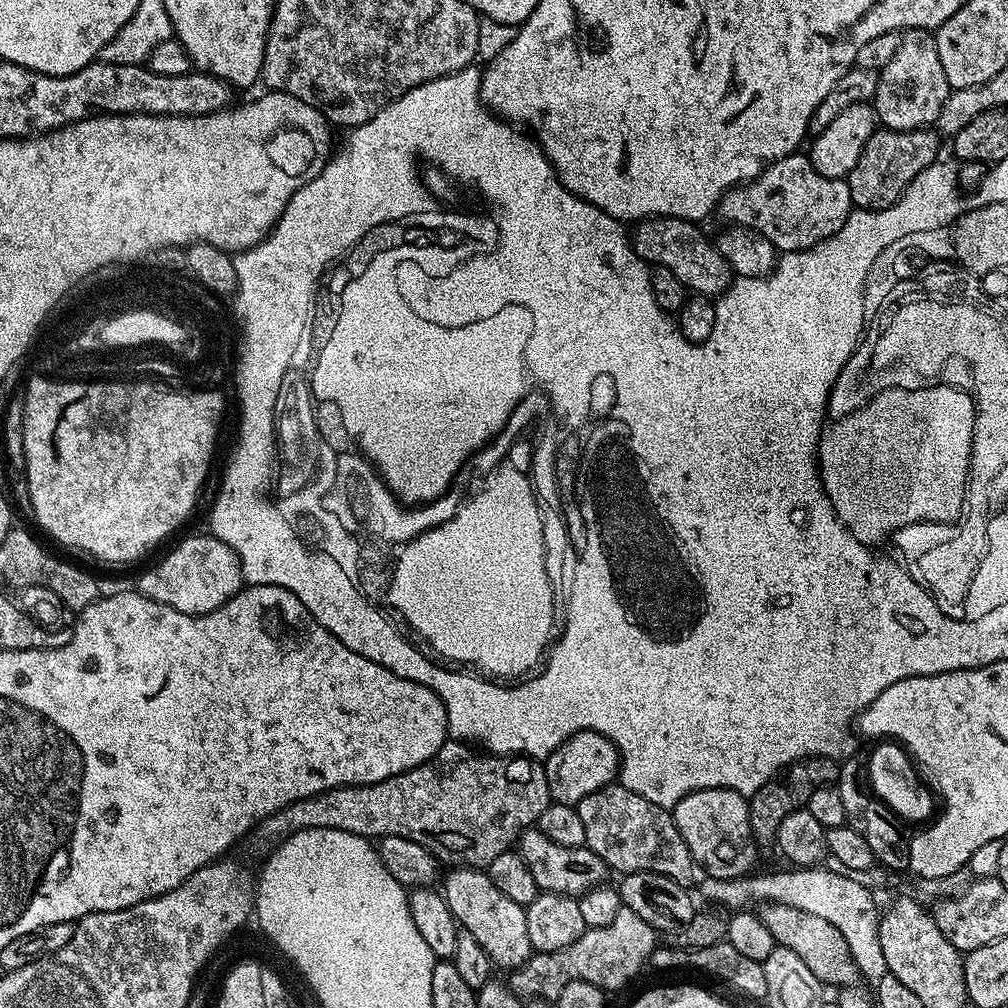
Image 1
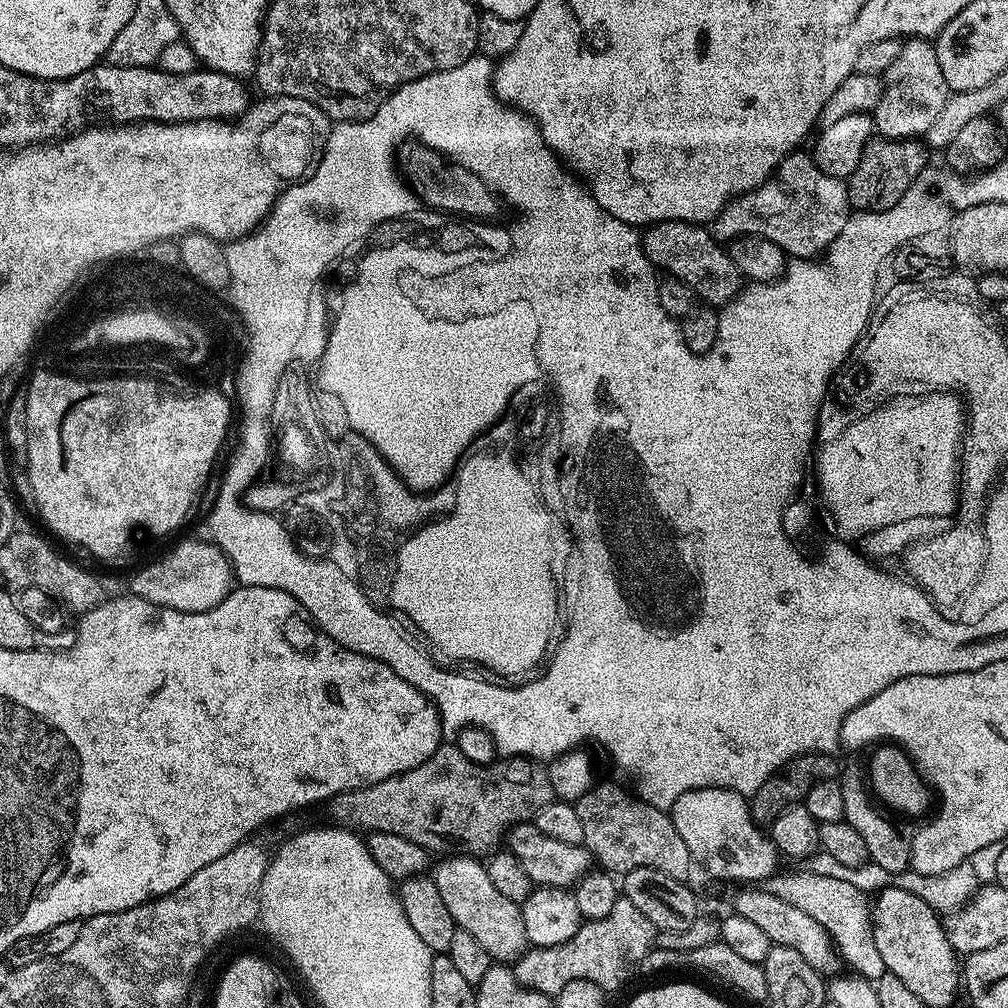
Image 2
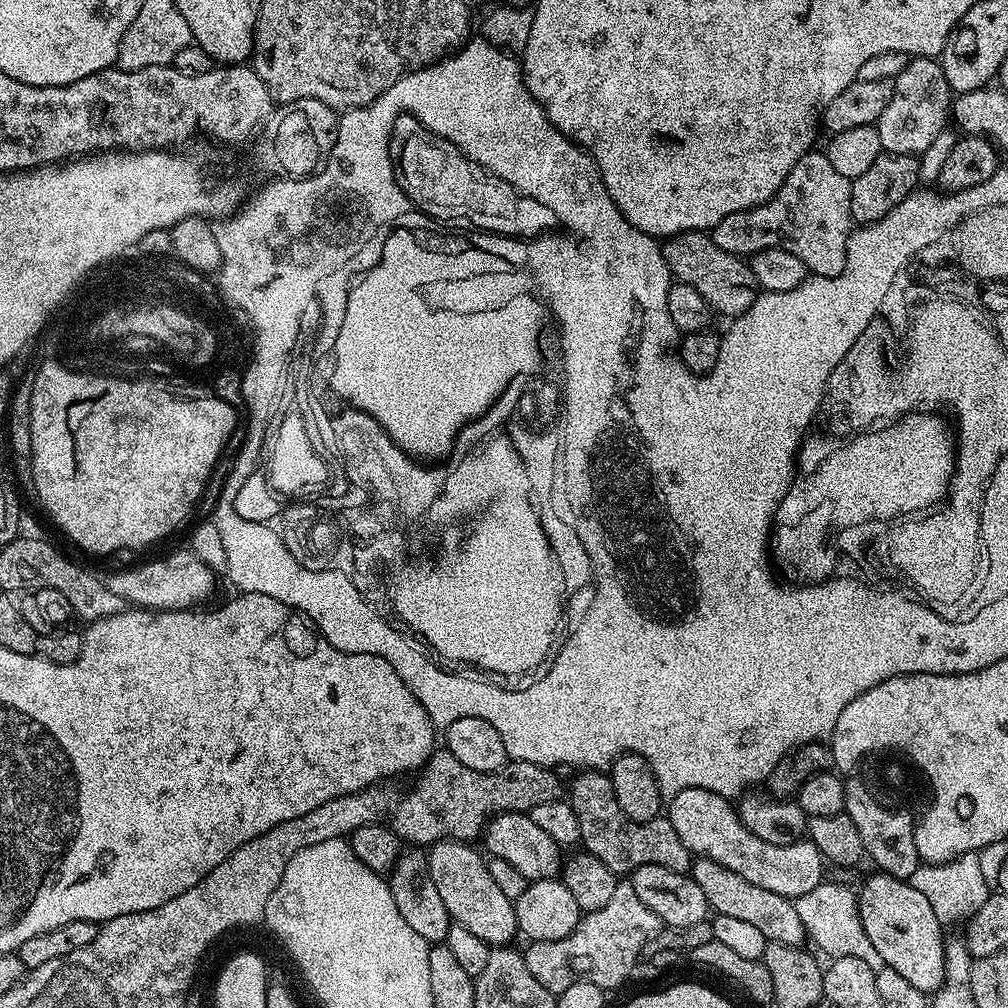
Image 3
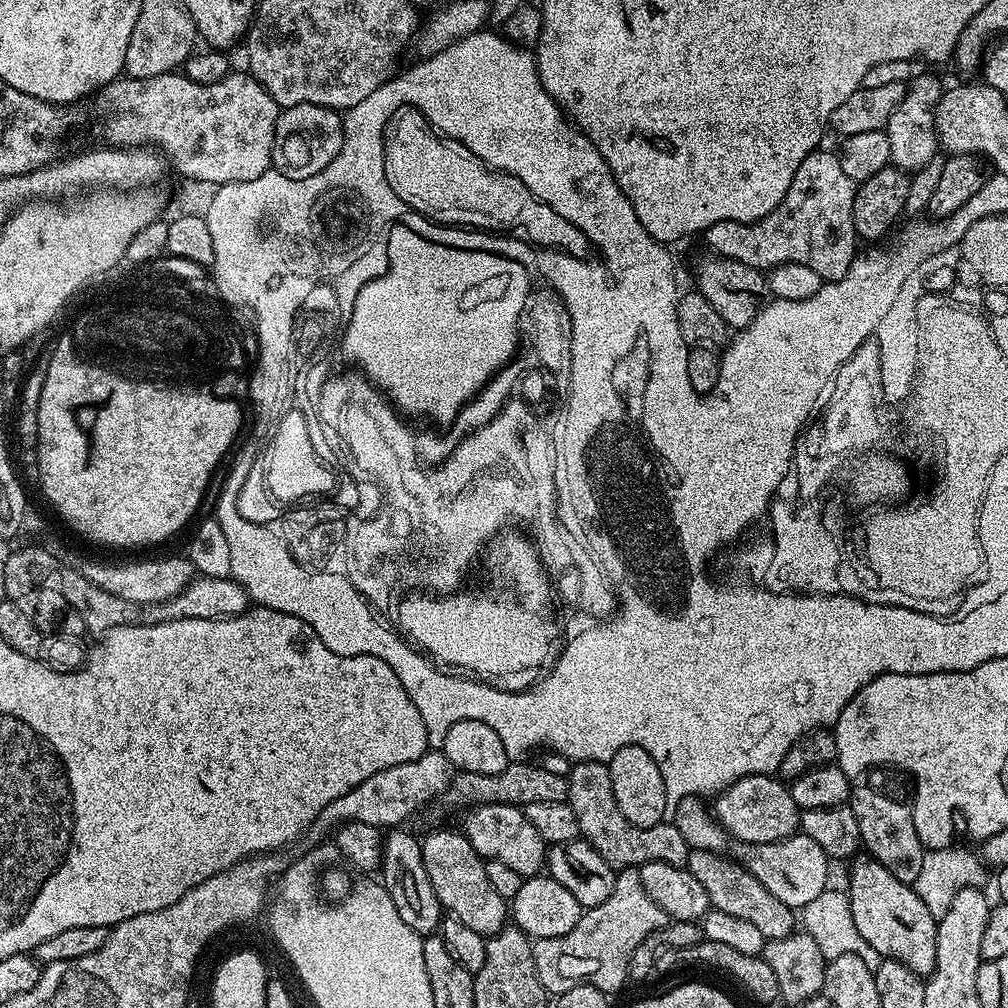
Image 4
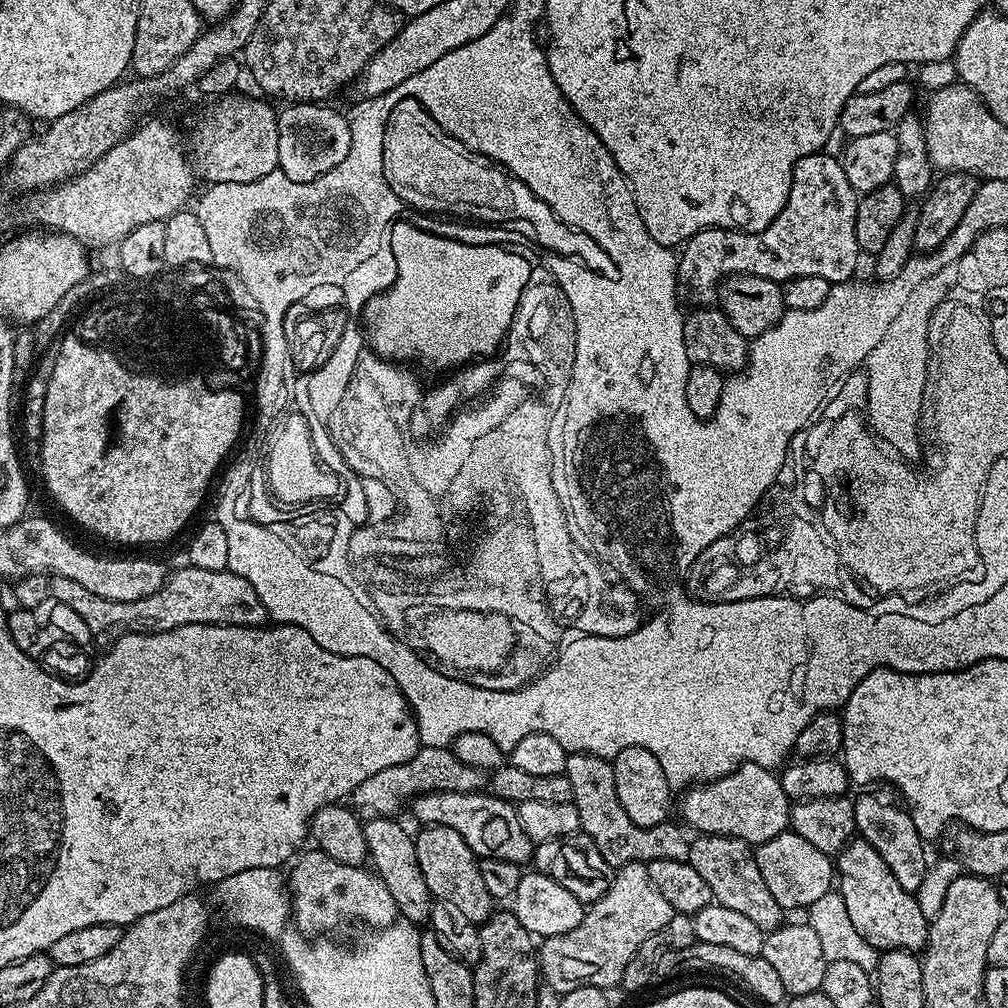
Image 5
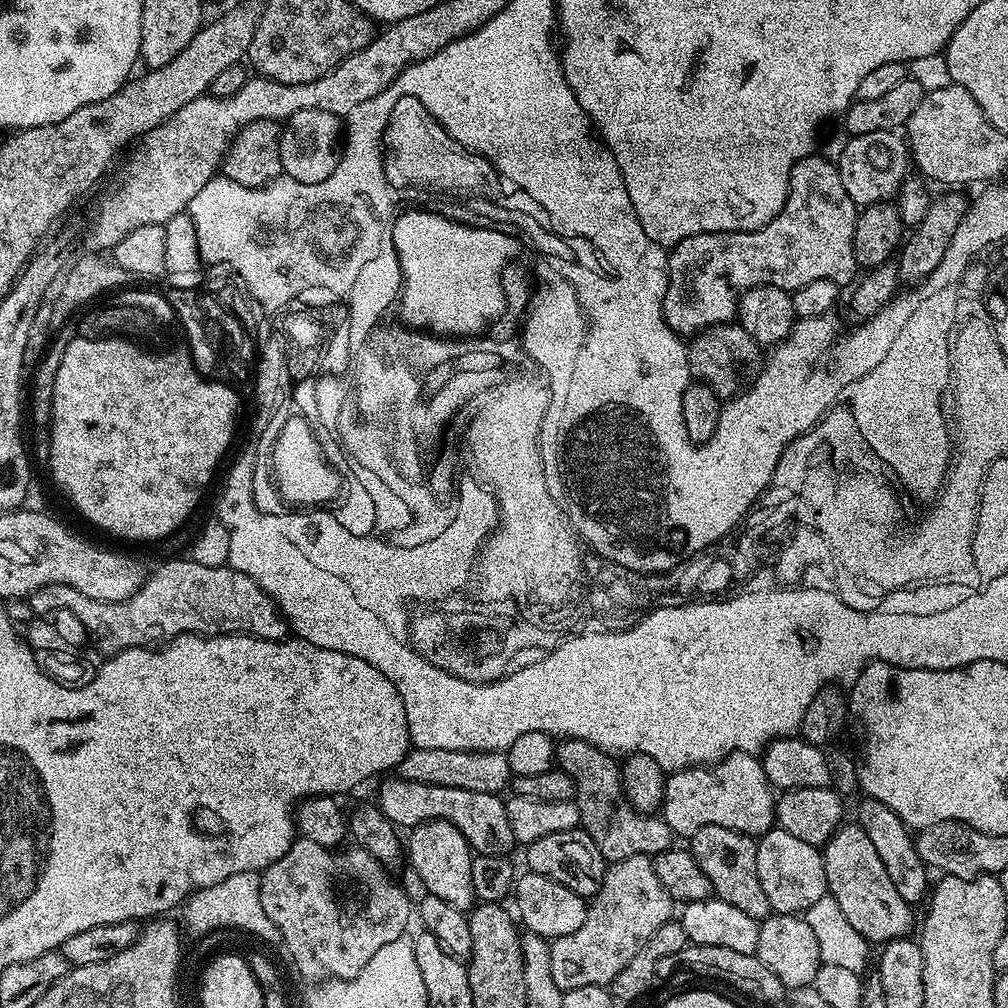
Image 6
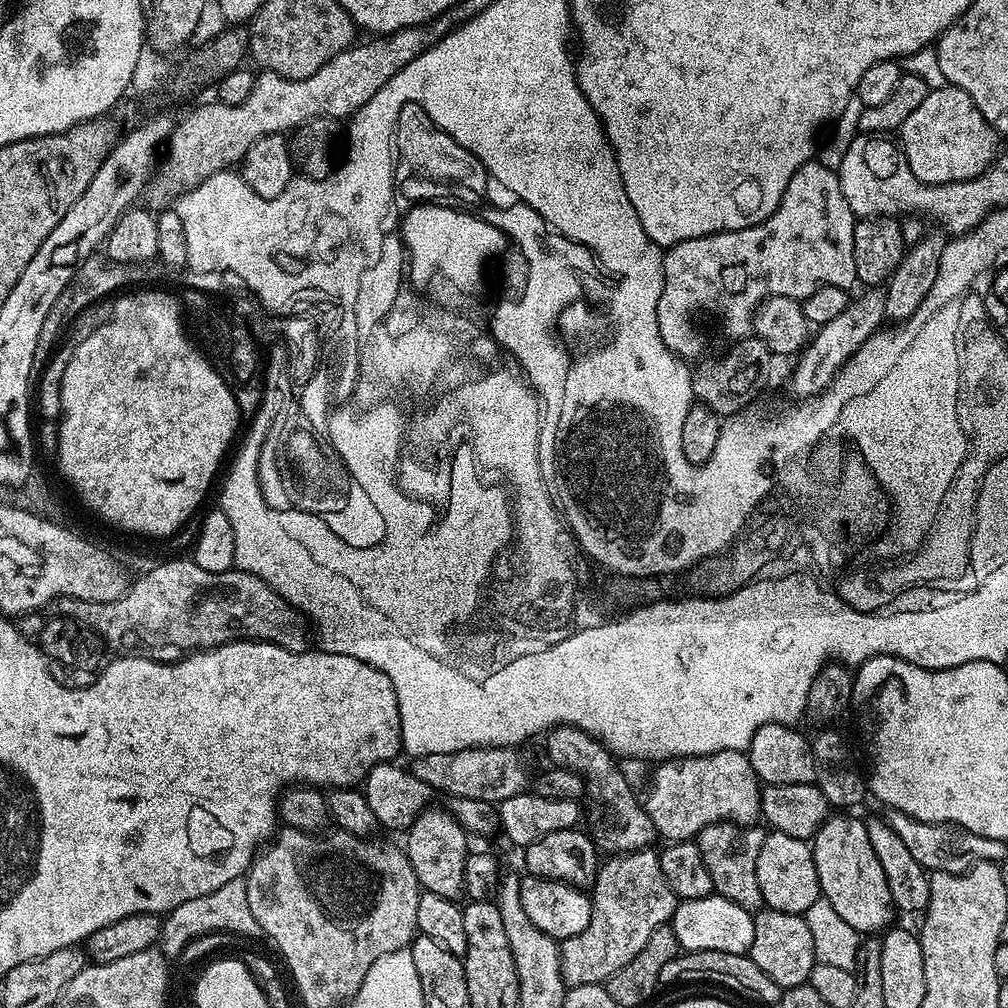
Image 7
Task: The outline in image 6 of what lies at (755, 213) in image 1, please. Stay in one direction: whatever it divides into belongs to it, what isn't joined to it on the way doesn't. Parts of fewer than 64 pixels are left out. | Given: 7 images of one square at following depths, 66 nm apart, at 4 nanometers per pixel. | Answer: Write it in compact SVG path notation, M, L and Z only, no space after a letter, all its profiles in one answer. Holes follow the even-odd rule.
M820 154L802 158L790 174L788 197L782 210L757 232L703 232L671 245L668 252L668 285L662 297L665 322L680 338L691 338L698 330L714 324L727 324L738 316L735 307L728 308L728 295L739 294L763 284L785 288L790 294L806 282L829 280L841 286L851 285L858 276L854 258L854 226L858 205L842 186L840 169L835 163L823 160Z

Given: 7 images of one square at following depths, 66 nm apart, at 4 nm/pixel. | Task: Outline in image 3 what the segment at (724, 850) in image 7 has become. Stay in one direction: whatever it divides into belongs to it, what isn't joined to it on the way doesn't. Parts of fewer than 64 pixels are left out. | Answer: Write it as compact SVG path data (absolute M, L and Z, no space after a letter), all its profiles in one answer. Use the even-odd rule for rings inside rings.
M693 859L690 875L694 878L694 882L698 882L702 894L706 894L706 902L715 915L738 918L750 926L755 926L769 942L774 944L799 948L805 943L806 933L802 926L802 918L798 918L798 910L789 897L779 896L770 890L762 890L762 886L746 882L742 874L734 874L734 870L718 866L718 862Z

